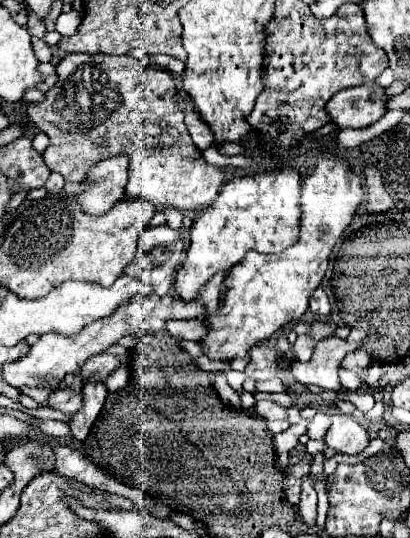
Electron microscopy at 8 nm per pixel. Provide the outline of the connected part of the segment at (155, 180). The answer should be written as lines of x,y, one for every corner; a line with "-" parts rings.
67,54
57,74
59,82
45,100
27,108
31,122
51,140
43,152
51,172
59,172
65,182
81,182
91,164
127,154
131,158
127,198
143,198
157,208
177,208
191,218
215,202
225,174
219,166
207,164
193,144
169,72
141,66
129,54

